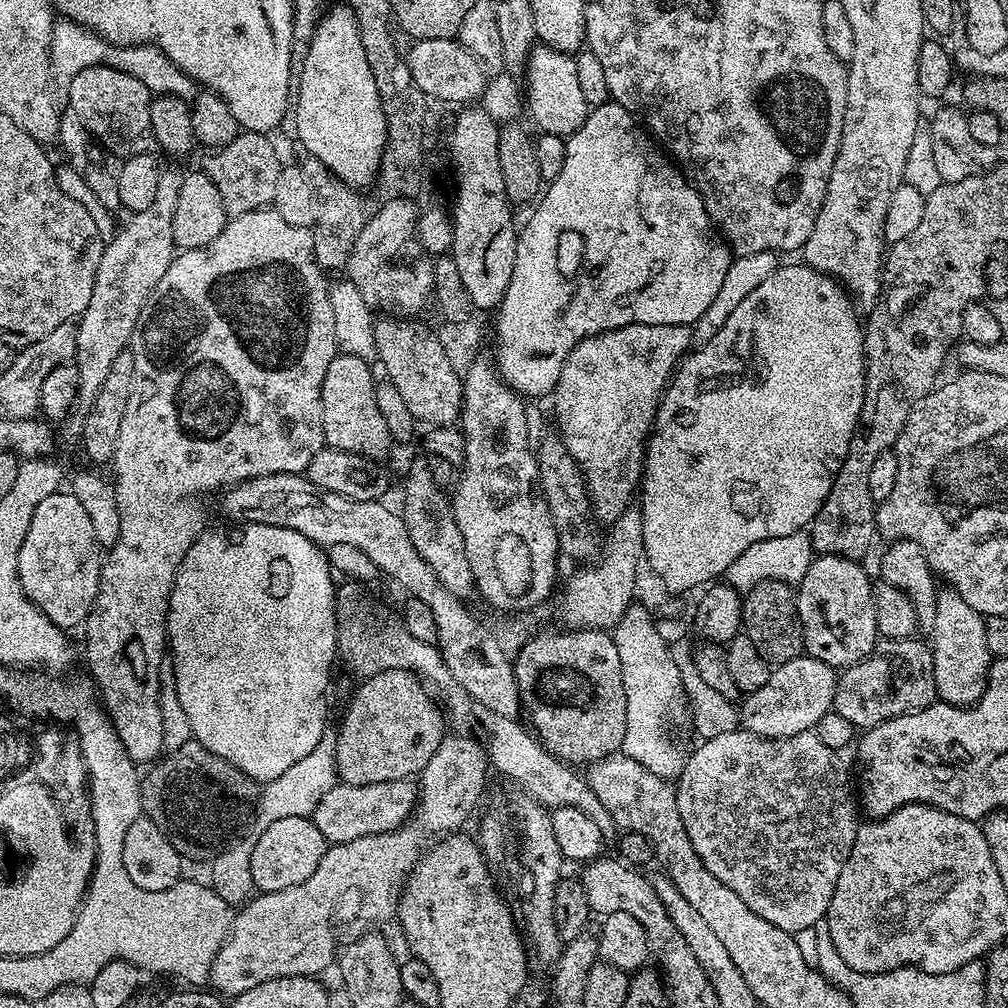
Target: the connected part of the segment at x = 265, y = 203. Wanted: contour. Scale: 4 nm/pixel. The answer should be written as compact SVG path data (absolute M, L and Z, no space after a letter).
M241 131L234 142L215 149L209 155L212 157L202 164L203 171L208 173L214 186L218 186L218 194L222 194L222 206L228 211L229 217L267 208L276 199L282 161L268 139L263 132Z

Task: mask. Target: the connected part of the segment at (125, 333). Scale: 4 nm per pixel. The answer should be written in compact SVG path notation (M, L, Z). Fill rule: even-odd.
M165 167L158 178L158 191L155 193L154 203L146 206L146 210L131 213L126 222L107 241L102 254L102 262L98 262L98 274L94 278L94 290L90 298L90 306L78 318L76 329L76 355L74 362L78 366L78 398L75 411L87 414L90 406L94 406L94 398L102 388L102 382L106 380L106 374L110 374L110 366L114 366L114 358L122 354L132 342L132 331L136 328L138 318L158 282L162 282L162 274L170 266L177 251L174 242L174 209L178 207L178 194L182 194L182 182L185 173L176 168Z

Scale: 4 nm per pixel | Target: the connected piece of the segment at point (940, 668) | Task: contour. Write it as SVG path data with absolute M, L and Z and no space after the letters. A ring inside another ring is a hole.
M944 586L939 589L930 629L930 647L934 658L936 694L943 703L963 708L977 704L982 698L994 659L990 646L986 646L984 621L985 617L953 588Z

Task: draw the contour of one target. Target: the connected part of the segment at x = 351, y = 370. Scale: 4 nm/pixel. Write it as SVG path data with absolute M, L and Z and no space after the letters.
M344 352L337 354L330 362L320 395L322 430L327 447L356 452L360 456L380 462L387 454L388 447L393 447L394 441L386 421L382 419L382 414L378 410L377 381L372 380L370 365L372 364L367 359Z

